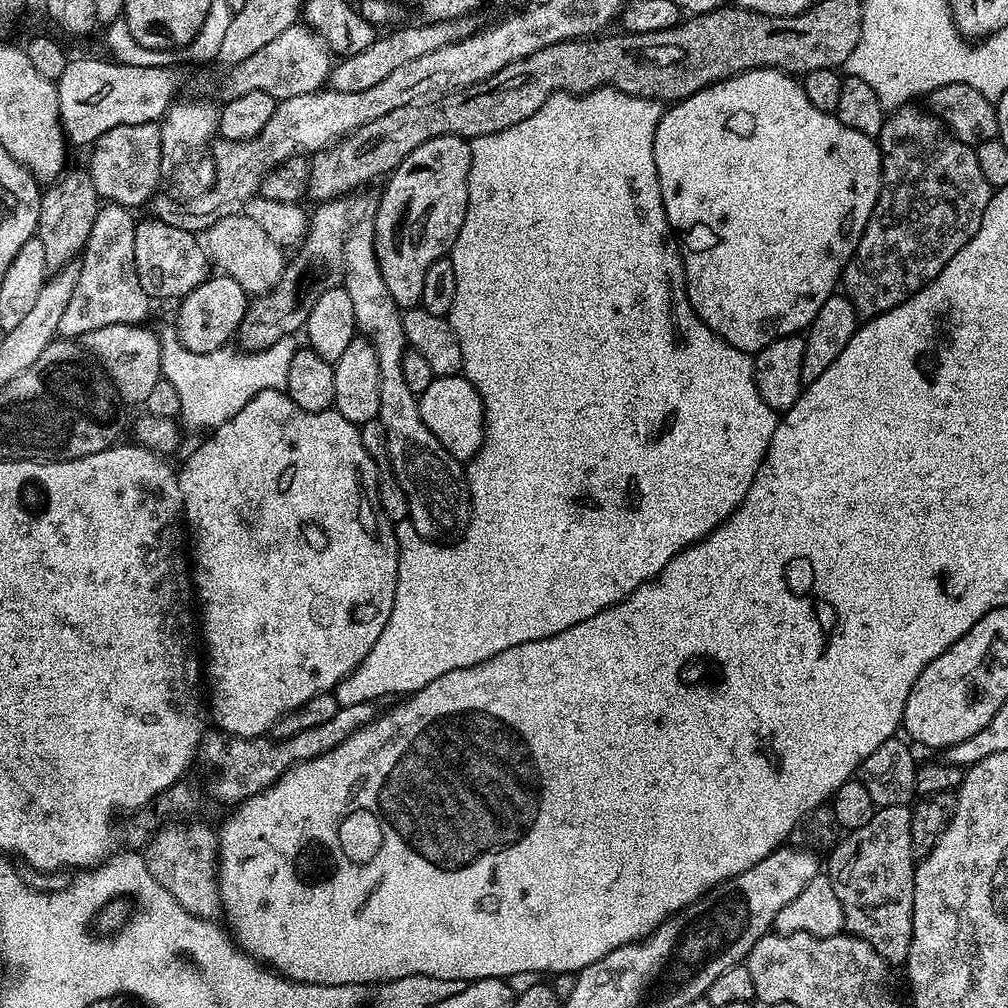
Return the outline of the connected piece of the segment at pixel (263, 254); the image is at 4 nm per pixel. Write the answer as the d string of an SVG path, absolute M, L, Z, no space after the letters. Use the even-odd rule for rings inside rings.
M247 214L222 217L206 228L202 240L211 263L215 267L217 264L220 267L217 269L223 275L234 278L234 282L238 282L238 286L242 286L242 290L247 292L249 297L265 296L267 292L279 287L280 281L285 279L285 249L278 247L259 228L258 222L254 222L254 218L250 218Z

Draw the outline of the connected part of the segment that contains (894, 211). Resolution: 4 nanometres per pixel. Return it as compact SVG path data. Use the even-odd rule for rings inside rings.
M912 107L895 109L884 121L884 129L878 137L884 167L889 173L900 172L900 177L889 192L887 189L886 199L877 207L864 231L864 237L858 242L855 254L844 267L843 291L848 301L856 307L857 313L864 318L877 316L906 302L906 298L931 282L954 258L954 254L958 254L958 250L970 242L992 201L994 189L982 172L976 148L949 131L939 116Z

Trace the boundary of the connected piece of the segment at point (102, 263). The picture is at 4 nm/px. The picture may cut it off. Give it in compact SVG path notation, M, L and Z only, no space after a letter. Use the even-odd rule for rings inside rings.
M105 203L94 218L90 238L82 253L78 286L70 294L70 302L58 322L58 333L64 338L83 338L90 330L115 324L144 324L148 316L150 298L138 282L134 266L134 234L137 217L129 209L114 203Z

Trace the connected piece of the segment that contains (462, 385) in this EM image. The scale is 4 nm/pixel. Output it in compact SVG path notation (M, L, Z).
M464 375L433 378L418 399L422 422L455 460L467 462L480 453L484 445L484 403Z

